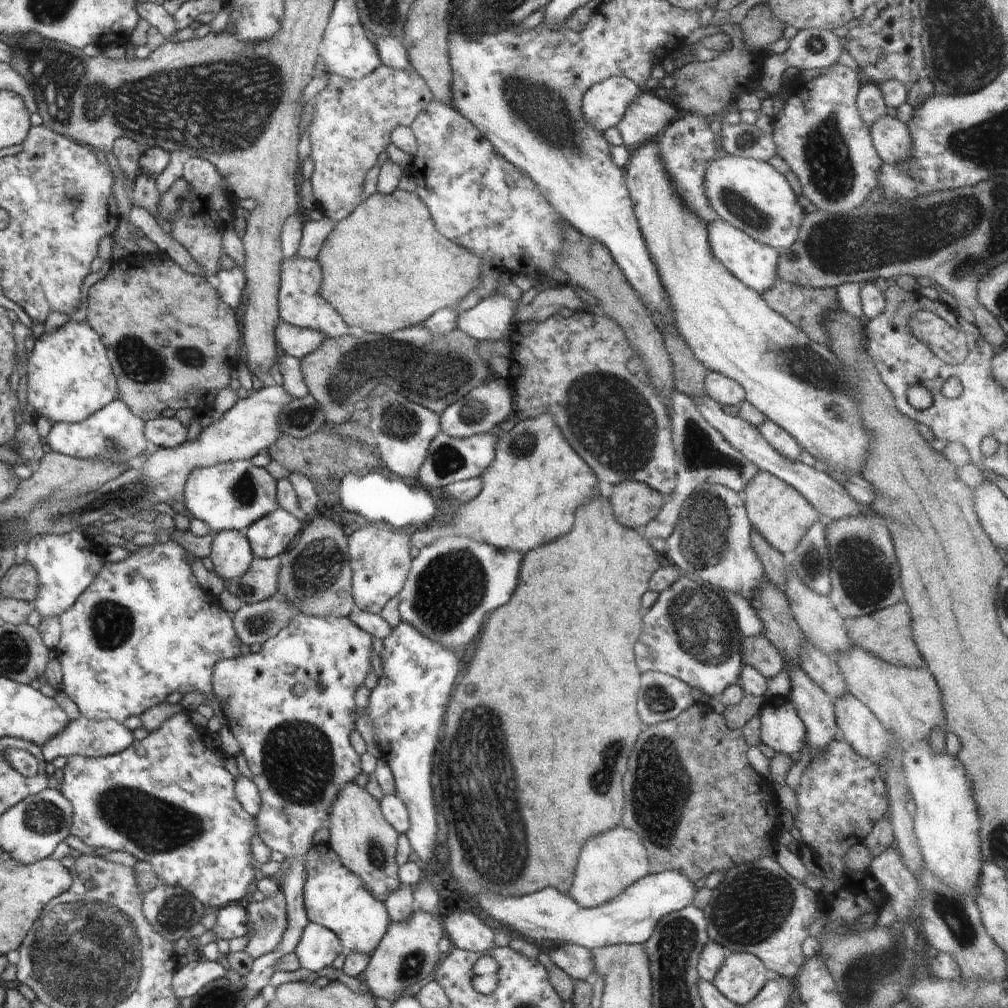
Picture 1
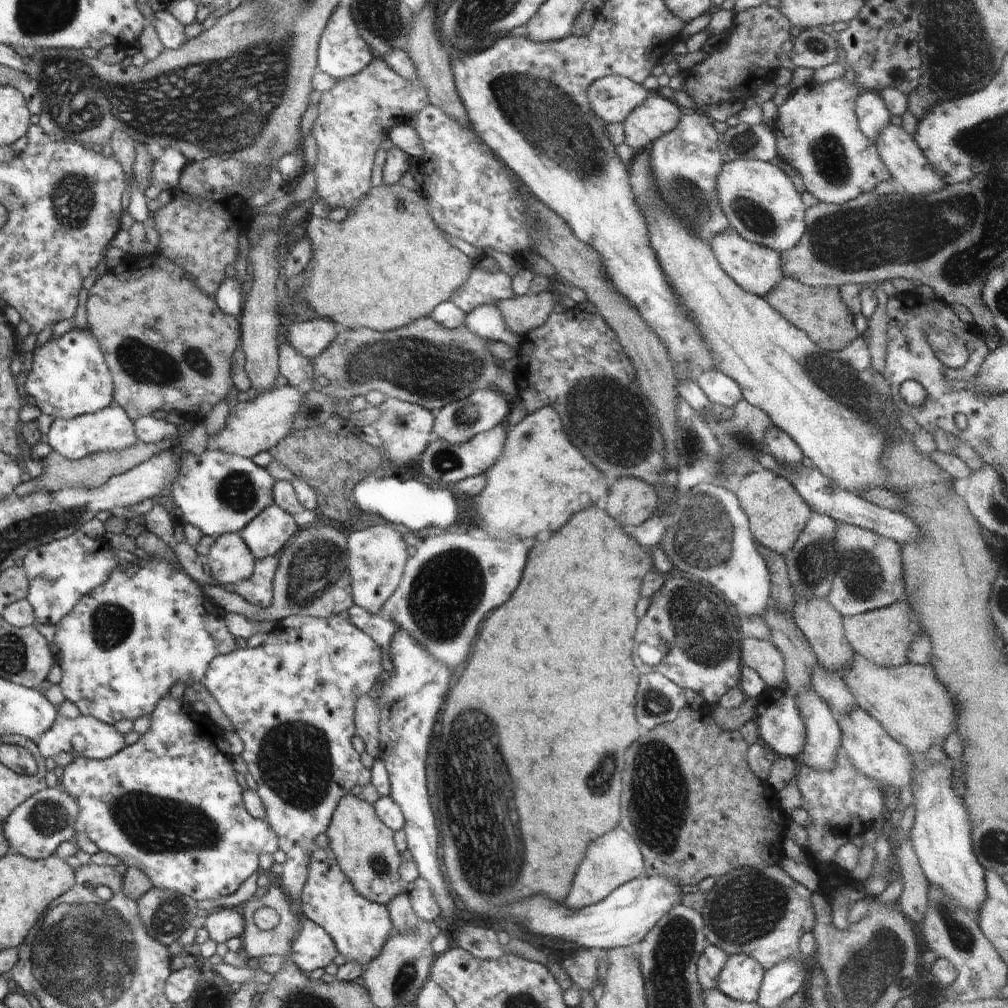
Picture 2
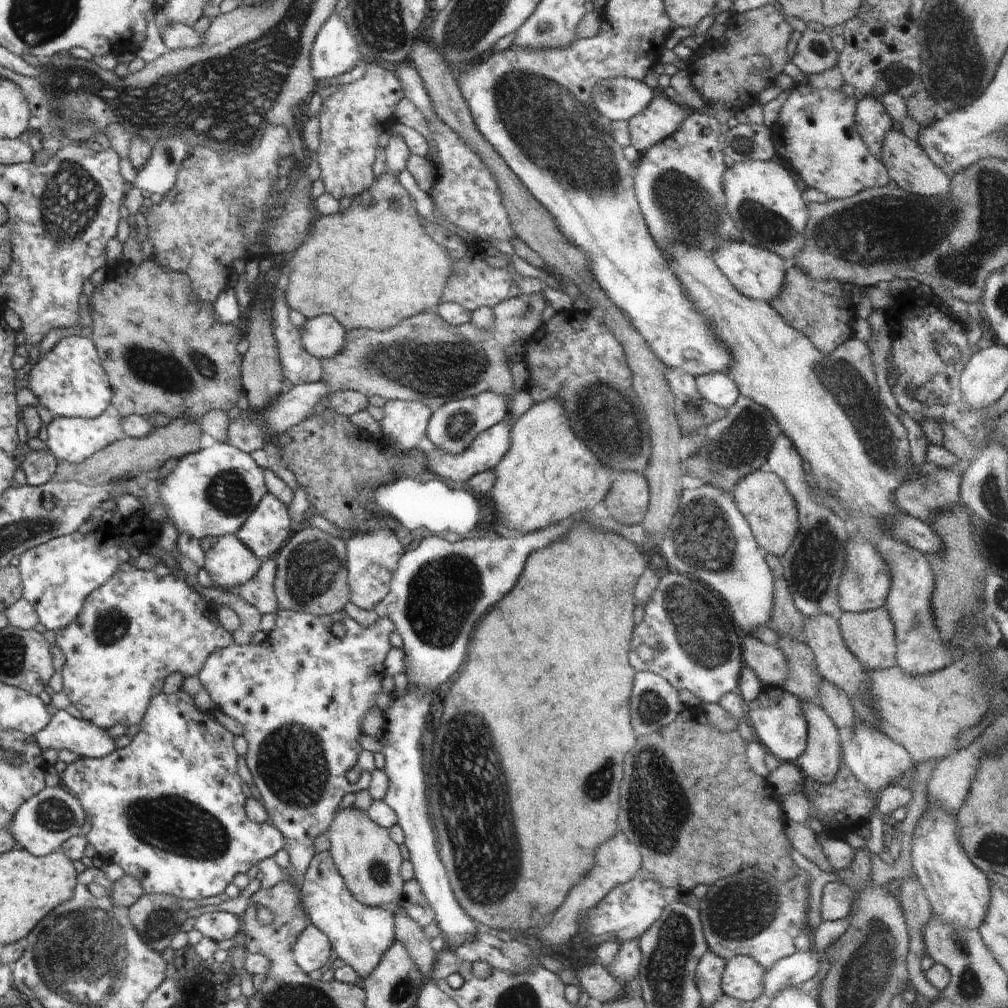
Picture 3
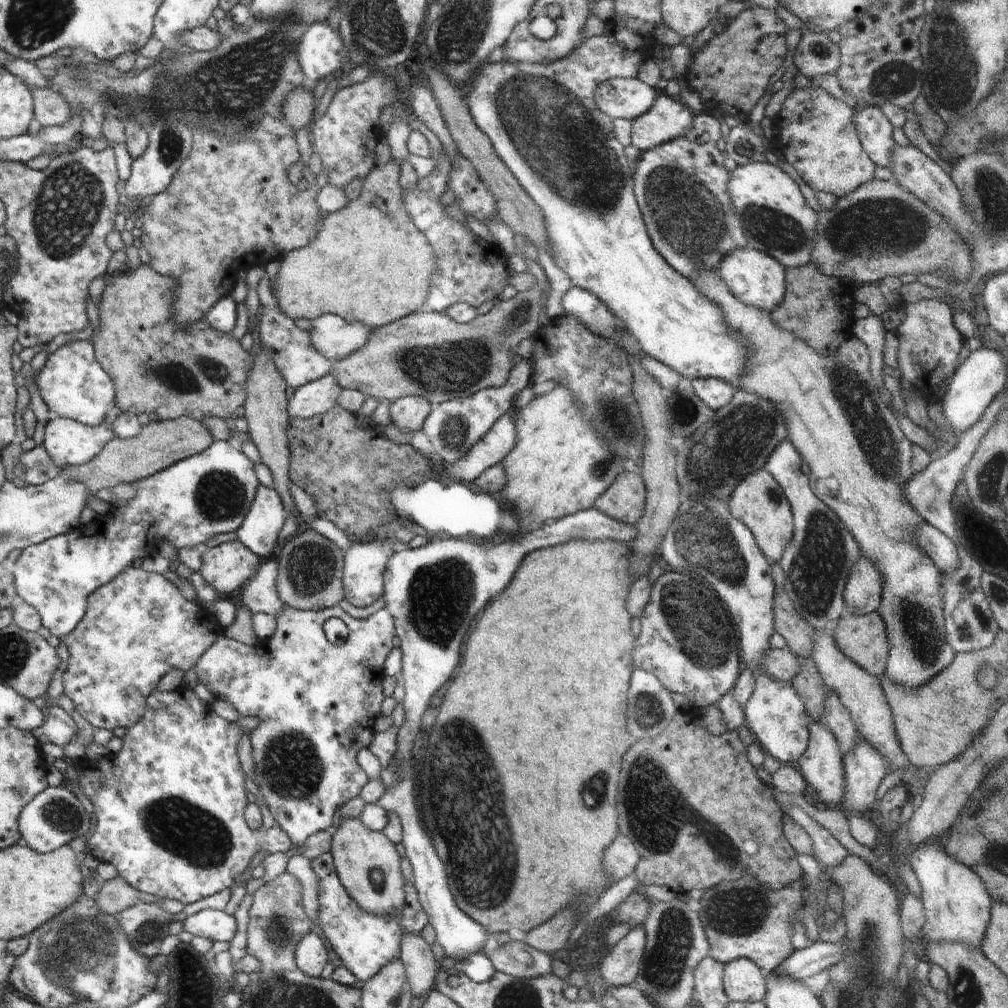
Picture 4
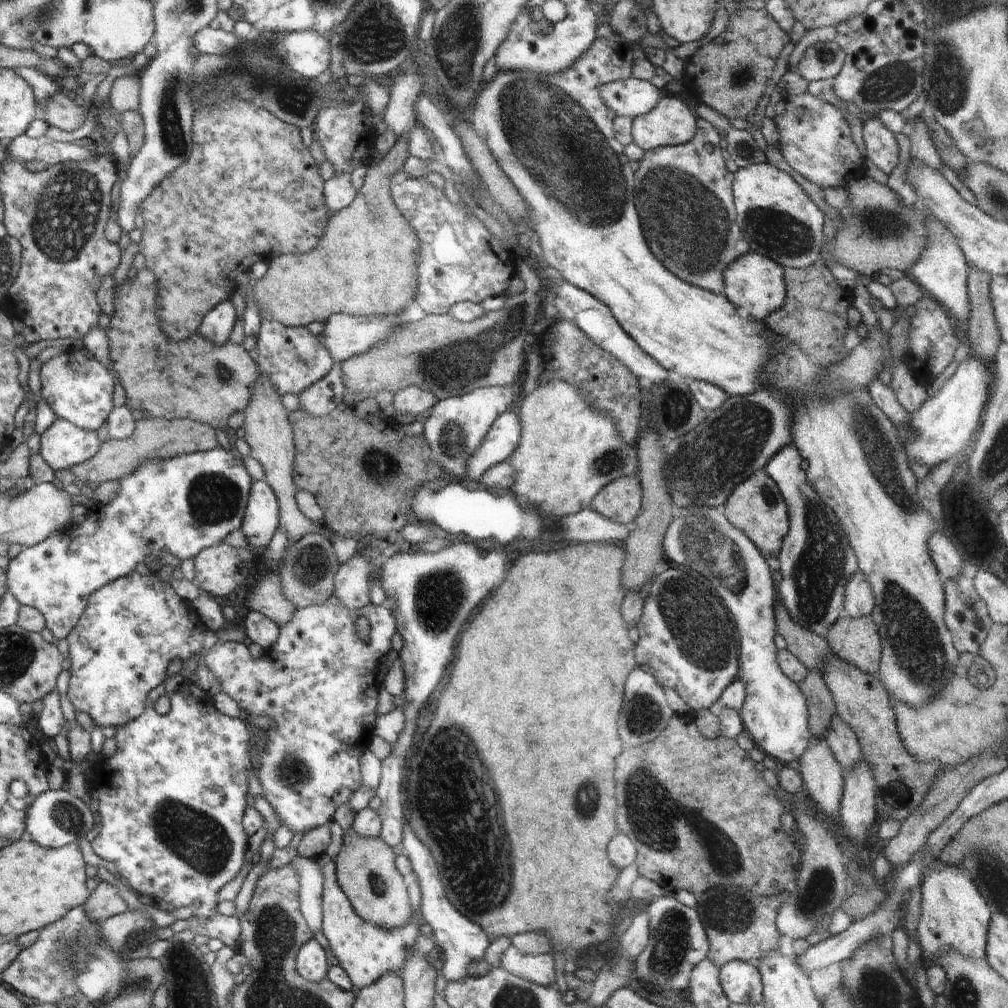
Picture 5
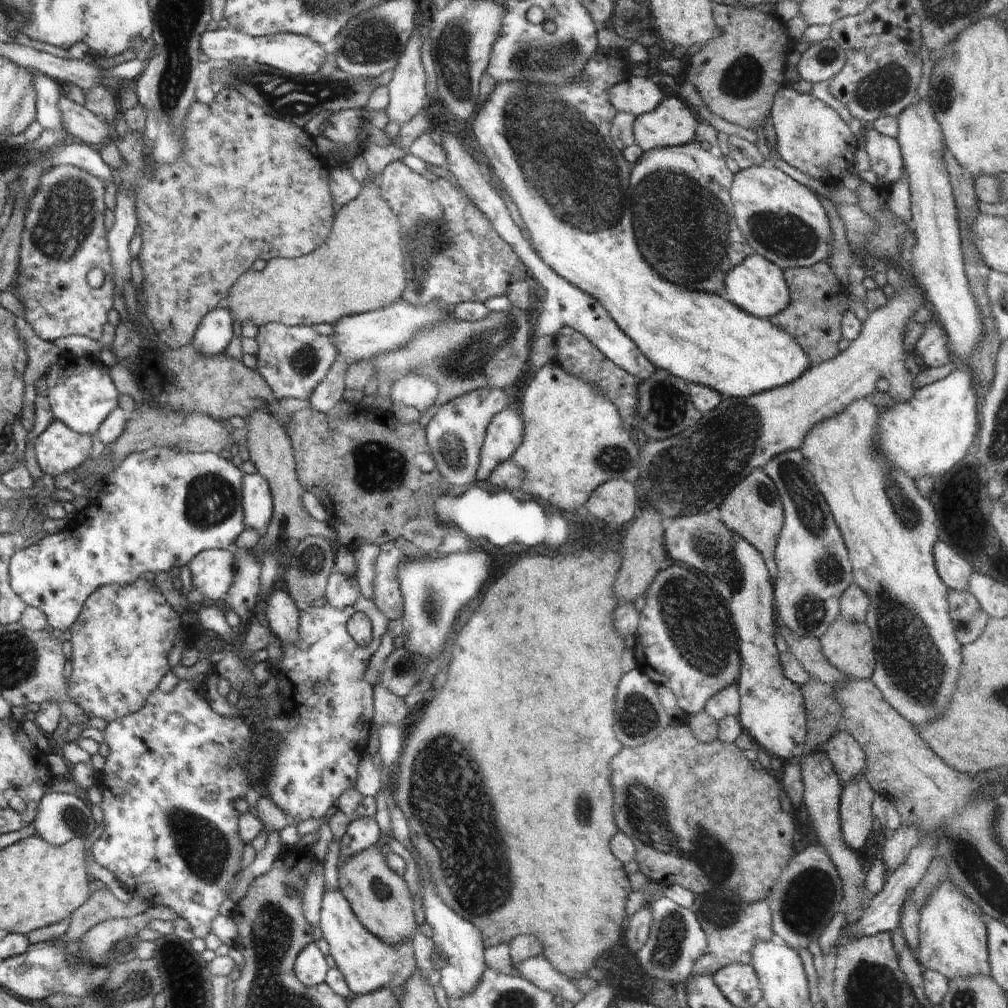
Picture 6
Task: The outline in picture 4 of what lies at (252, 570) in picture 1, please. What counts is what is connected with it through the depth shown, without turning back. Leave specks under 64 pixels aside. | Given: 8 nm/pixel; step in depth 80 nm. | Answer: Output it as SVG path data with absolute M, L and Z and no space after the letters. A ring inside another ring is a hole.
M264 560L254 578L248 579L242 590L242 602L252 613L268 613L274 618L285 604L280 600L276 588L277 562Z

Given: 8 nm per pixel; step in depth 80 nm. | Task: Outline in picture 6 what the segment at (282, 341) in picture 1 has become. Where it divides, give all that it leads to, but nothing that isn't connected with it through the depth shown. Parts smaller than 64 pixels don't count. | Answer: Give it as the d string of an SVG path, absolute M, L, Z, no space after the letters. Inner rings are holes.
M398 301L376 310L376 312L344 316L342 320L338 320L332 325L333 334L330 338L333 340L334 346L337 346L340 355L349 363L358 363L399 349L417 330L429 327L429 324L437 321L438 318L440 318L438 309L414 308L414 306L408 306L408 304Z

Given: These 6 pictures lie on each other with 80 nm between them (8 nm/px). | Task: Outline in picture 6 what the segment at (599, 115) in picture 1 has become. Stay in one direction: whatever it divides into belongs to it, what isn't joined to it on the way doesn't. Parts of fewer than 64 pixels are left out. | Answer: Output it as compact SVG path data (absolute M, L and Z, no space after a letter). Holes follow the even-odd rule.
M634 74L609 88L608 96L617 111L633 114L635 117L651 113L664 98L661 86L648 76L638 77Z

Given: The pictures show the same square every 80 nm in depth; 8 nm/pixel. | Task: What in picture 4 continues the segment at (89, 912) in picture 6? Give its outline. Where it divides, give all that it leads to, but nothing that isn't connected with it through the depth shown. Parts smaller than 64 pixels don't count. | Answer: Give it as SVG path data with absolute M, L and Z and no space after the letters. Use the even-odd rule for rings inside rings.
M122 877L109 879L98 891L97 906L106 914L115 915L140 902L138 891Z

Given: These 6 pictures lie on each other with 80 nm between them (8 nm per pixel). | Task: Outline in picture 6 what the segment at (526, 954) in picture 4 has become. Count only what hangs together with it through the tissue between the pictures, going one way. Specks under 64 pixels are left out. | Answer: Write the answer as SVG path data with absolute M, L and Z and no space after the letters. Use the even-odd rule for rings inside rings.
M544 956L527 958L514 967L529 983L554 996L561 994L563 1000L570 999L576 1004L584 996L568 977L556 972L556 968Z

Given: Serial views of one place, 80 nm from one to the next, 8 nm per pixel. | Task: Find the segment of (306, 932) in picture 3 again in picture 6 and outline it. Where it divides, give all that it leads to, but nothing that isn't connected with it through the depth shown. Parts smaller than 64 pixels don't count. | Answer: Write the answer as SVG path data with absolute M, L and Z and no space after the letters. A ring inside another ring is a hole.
M316 943L305 946L296 957L293 966L296 978L307 987L313 987L325 982L328 964L325 955Z

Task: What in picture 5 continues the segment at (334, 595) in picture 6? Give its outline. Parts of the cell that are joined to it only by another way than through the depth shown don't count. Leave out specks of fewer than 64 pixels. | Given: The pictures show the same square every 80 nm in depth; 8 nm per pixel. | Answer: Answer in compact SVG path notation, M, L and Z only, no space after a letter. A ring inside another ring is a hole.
M359 550L340 564L335 574L334 595L349 609L361 609L371 602L369 592L374 565Z

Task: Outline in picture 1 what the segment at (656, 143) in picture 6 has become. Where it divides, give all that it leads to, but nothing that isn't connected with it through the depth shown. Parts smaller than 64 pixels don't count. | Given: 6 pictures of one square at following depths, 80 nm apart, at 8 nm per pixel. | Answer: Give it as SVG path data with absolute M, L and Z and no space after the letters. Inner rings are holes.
M640 91L622 120L617 124L623 144L632 152L639 144L660 136L676 116L676 106L671 101L662 101L652 91Z

